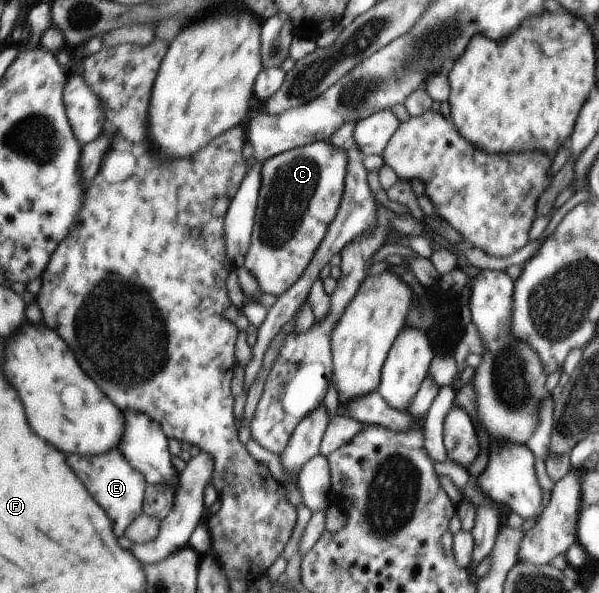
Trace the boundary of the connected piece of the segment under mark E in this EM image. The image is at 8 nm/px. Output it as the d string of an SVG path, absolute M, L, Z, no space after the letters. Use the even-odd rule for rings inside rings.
M119 448L109 451L107 457L93 457L93 459L81 457L77 461L73 455L71 463L77 469L77 473L87 481L93 497L107 509L107 513L111 513L111 517L115 517L115 529L119 529L119 535L123 537L127 527L144 513L146 489L149 484L146 477L127 461ZM101 459L105 459L105 463L101 463Z

